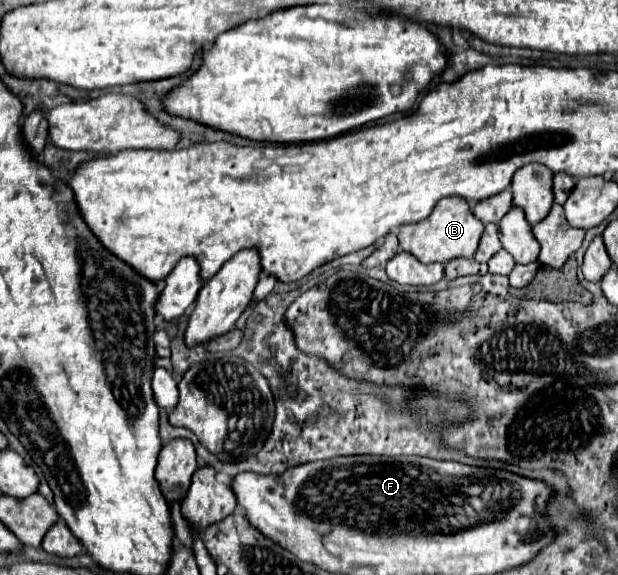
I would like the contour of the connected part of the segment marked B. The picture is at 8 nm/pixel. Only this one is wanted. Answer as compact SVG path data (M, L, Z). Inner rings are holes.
M444 198L442 202L438 202L438 206L434 208L434 214L430 214L430 218L416 222L416 224L400 226L398 240L400 240L402 250L410 252L418 260L446 264L448 260L458 258L458 256L472 258L478 248L482 230L484 230L484 224L472 214L468 202L464 202L462 198Z

